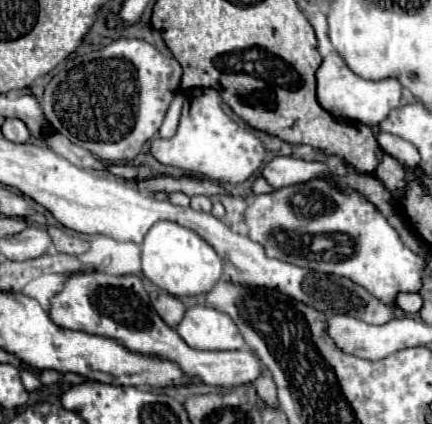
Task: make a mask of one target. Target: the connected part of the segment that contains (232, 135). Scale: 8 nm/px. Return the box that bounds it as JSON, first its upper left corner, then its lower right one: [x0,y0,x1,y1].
[151,88,265,183]

